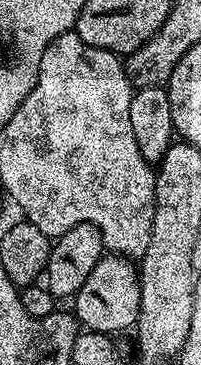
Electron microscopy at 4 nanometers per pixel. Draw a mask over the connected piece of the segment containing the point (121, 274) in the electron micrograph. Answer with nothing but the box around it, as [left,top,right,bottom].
[71,254,141,334]

